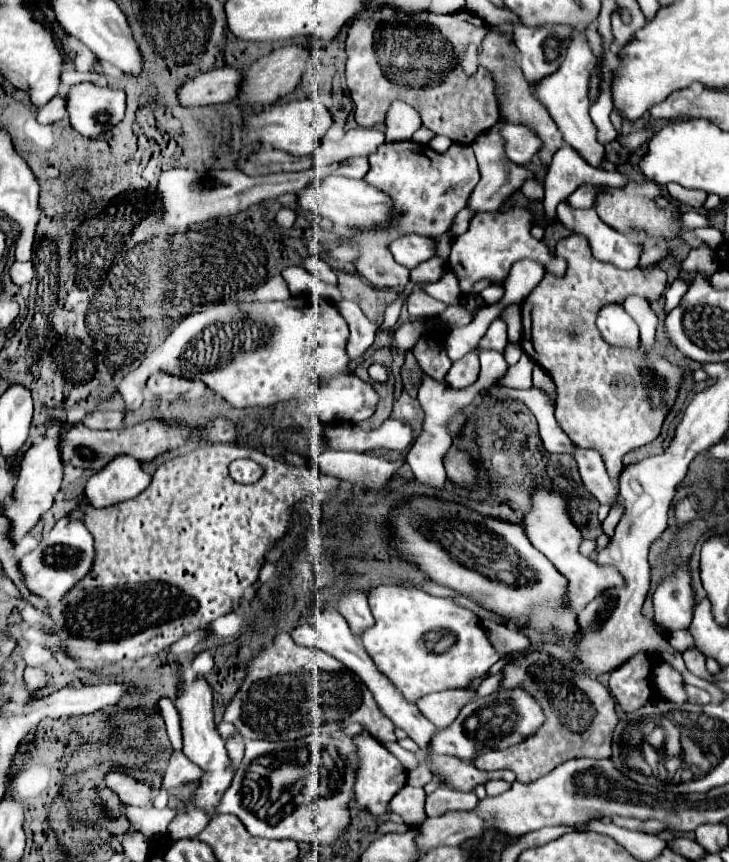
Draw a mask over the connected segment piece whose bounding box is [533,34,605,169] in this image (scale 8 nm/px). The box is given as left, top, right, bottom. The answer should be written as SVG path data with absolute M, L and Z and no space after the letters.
M572 34L570 36L570 45L566 52L563 67L559 67L557 73L551 77L539 81L535 85L535 95L541 99L541 103L547 107L551 117L555 119L559 131L563 133L563 141L569 143L573 149L581 153L581 157L591 163L593 167L601 167L601 161L605 157L605 147L597 141L597 127L589 117L589 81L595 75L595 55L589 49L589 43L583 35Z

